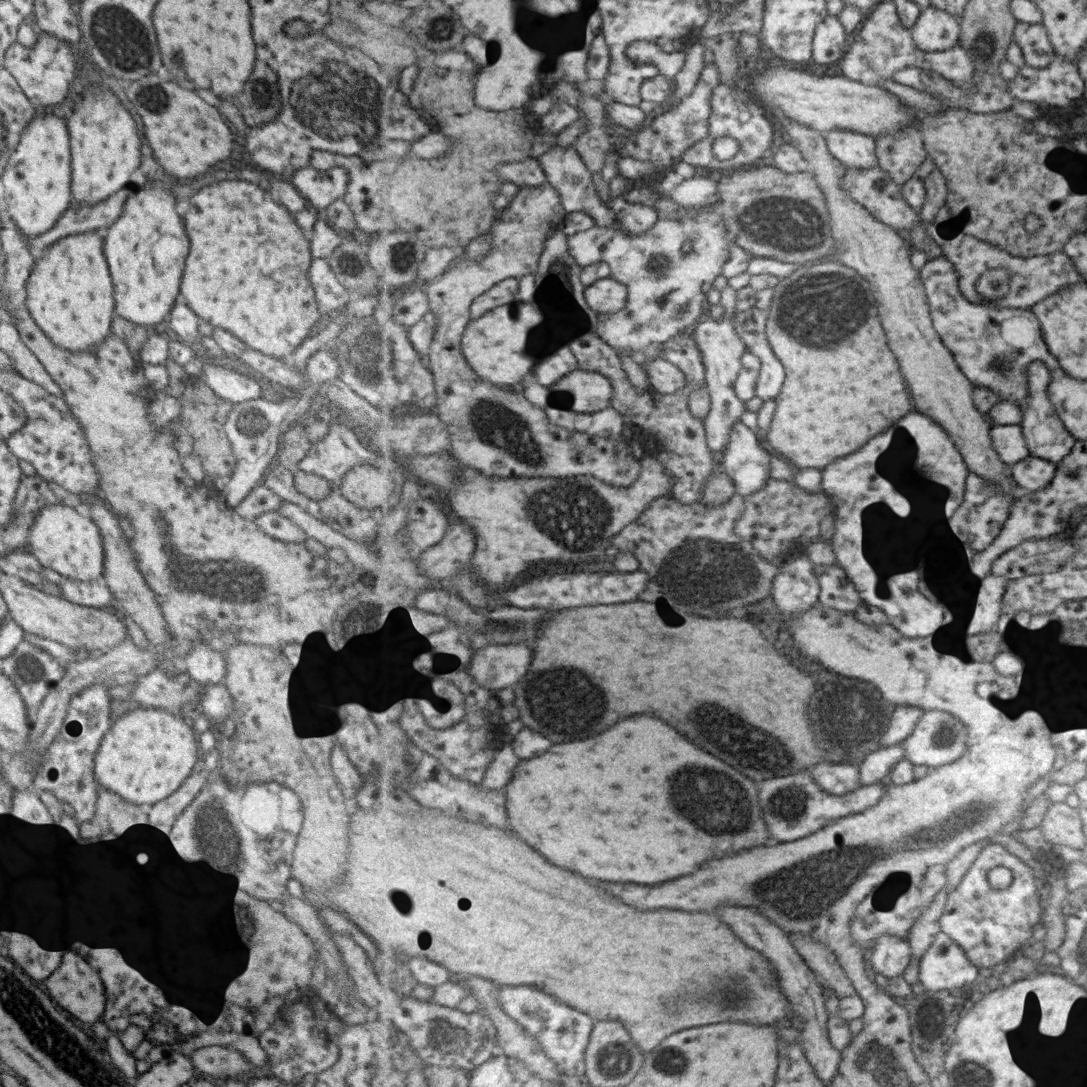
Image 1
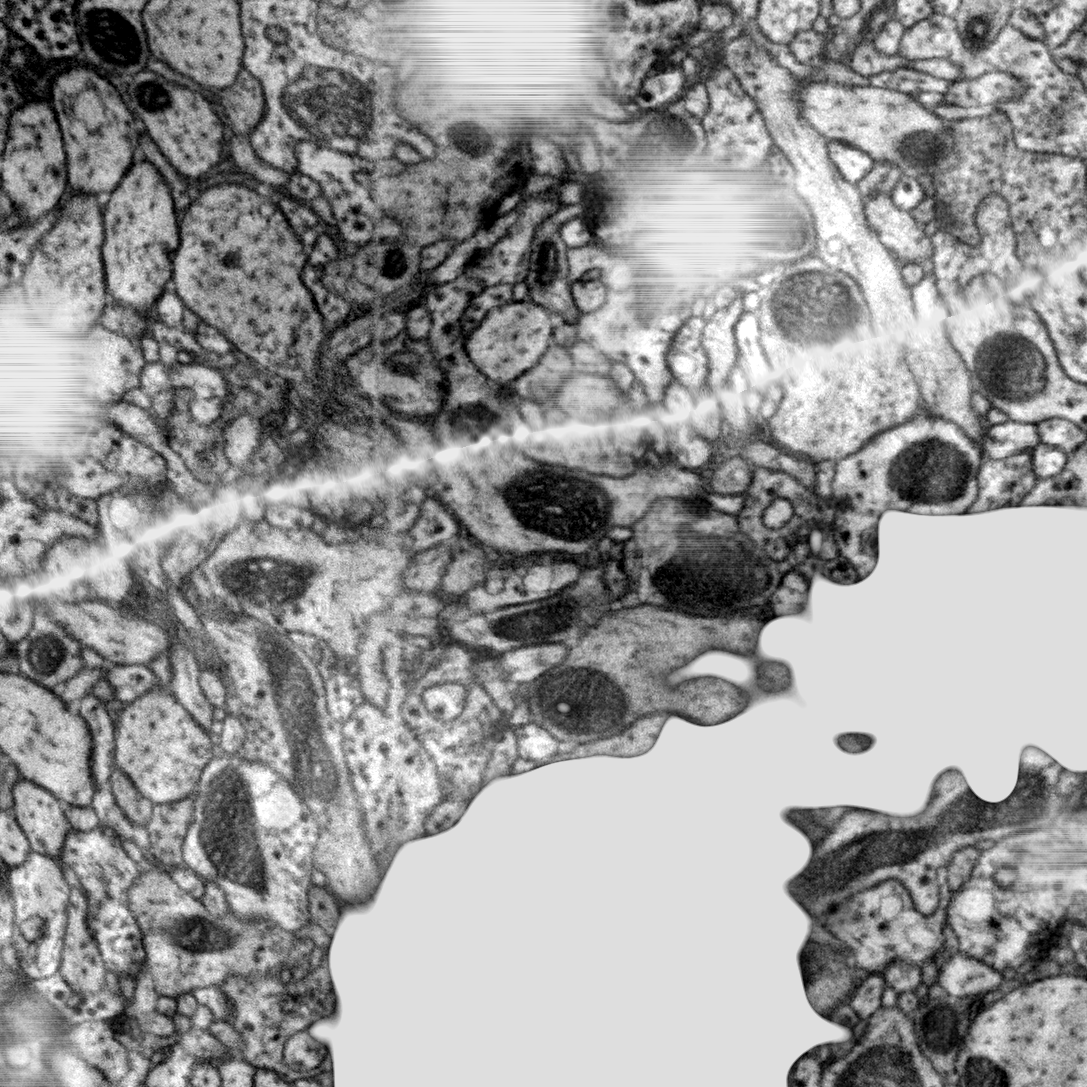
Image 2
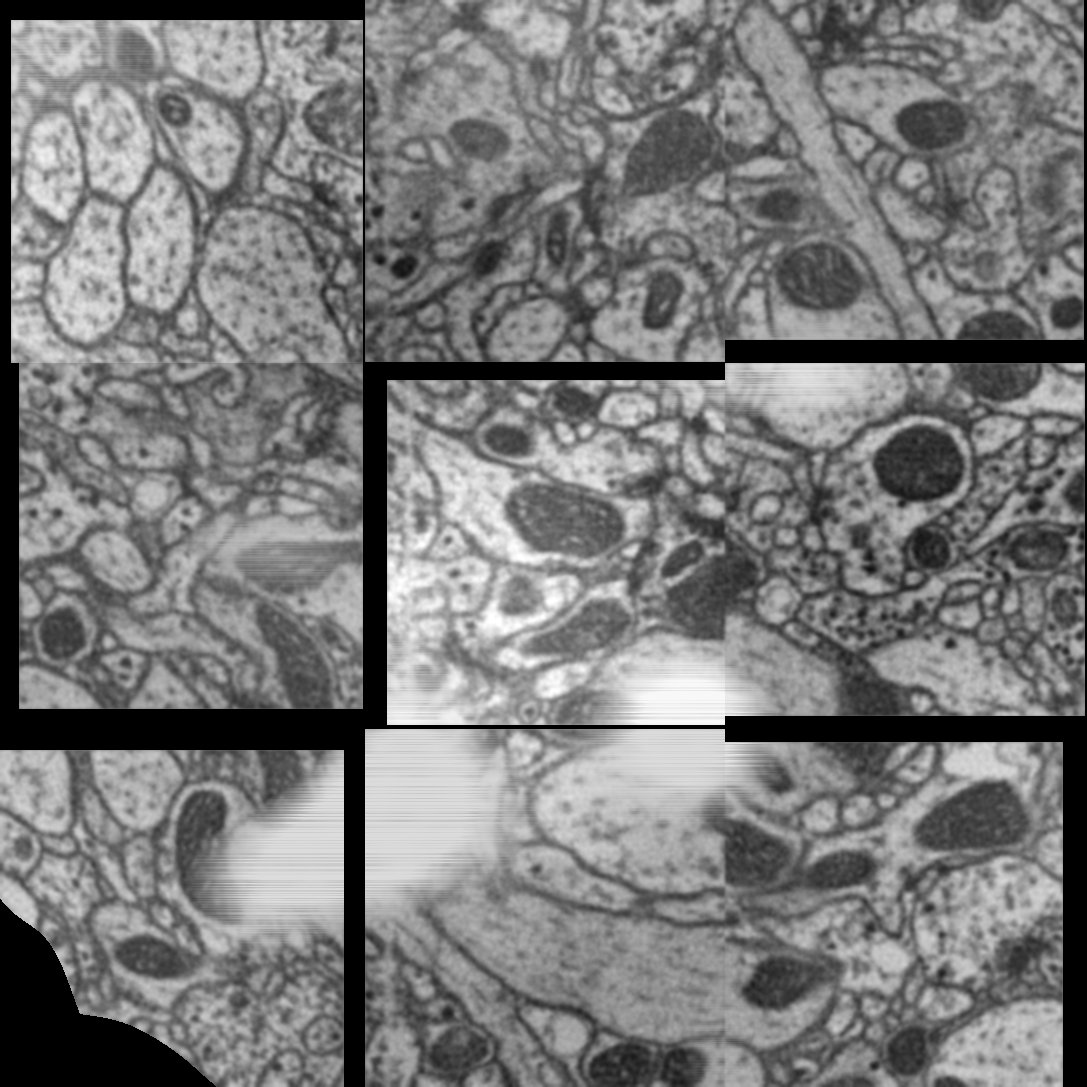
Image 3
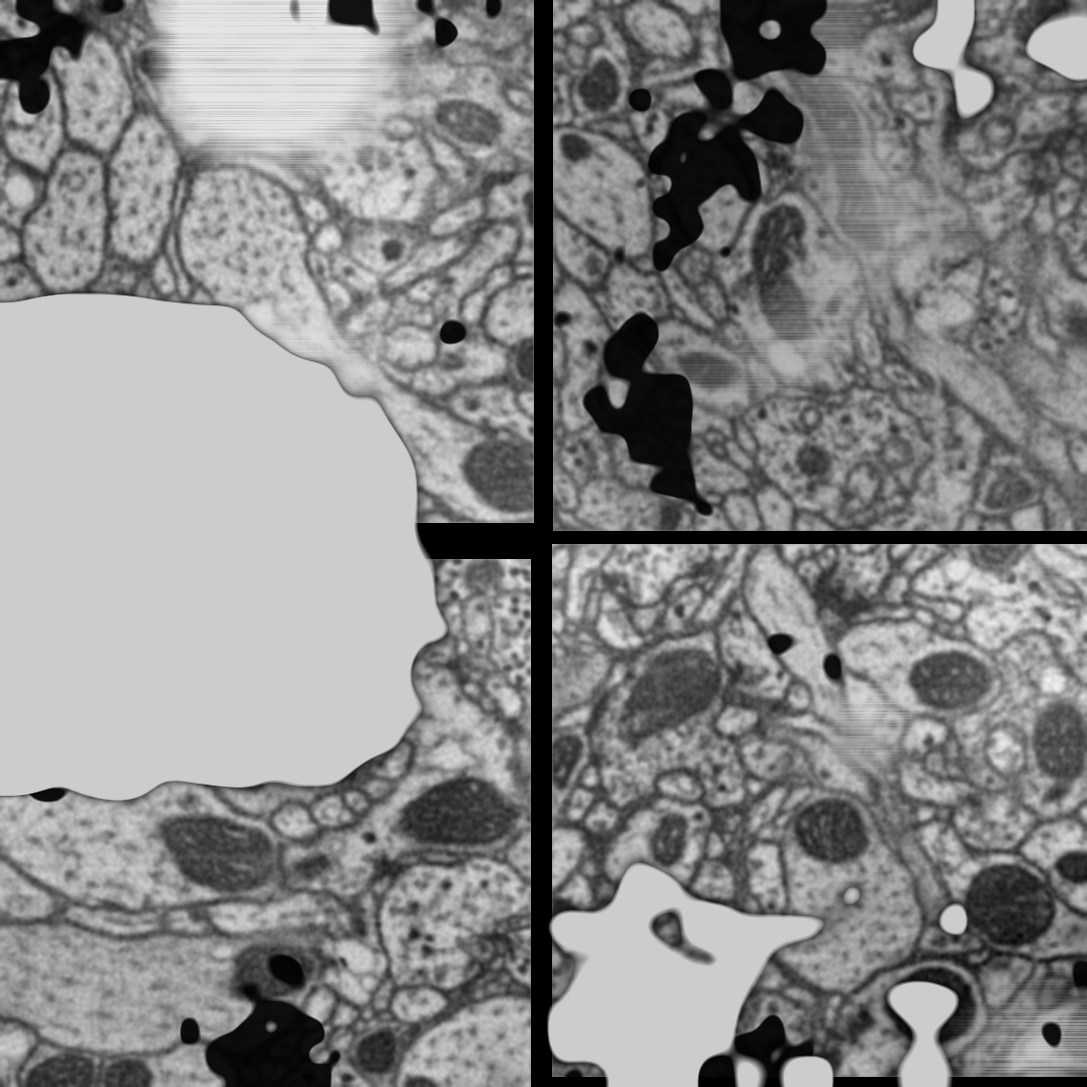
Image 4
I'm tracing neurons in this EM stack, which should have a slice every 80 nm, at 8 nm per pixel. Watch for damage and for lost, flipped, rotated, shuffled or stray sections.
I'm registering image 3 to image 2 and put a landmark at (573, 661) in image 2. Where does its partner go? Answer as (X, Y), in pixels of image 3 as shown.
(589, 681)

